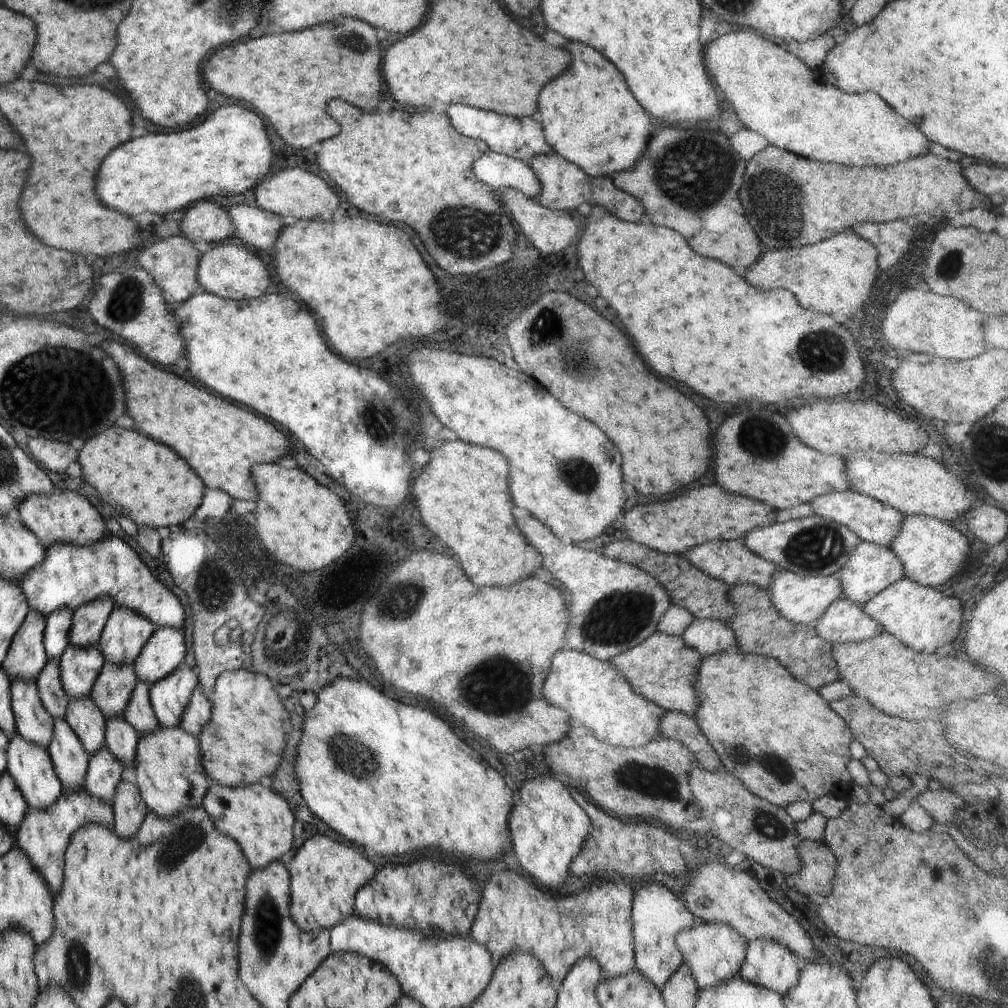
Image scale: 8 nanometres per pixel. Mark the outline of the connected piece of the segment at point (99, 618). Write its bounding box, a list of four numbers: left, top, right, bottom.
[70,598,115,648]

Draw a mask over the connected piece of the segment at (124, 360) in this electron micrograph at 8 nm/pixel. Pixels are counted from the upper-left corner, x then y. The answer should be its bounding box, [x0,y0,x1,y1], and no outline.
[100,339,290,500]

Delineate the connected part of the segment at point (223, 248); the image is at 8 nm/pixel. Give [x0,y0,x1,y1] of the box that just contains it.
[196,244,270,300]

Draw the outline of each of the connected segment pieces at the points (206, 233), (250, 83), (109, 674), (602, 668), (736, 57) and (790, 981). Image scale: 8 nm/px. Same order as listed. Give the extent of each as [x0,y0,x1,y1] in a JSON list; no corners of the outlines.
[[181,202,234,242],[200,18,380,150],[90,662,138,719],[542,646,665,748],[704,32,928,166],[739,938,801,996]]

